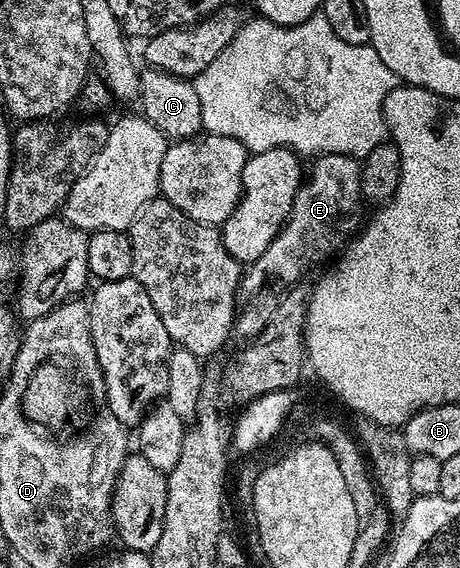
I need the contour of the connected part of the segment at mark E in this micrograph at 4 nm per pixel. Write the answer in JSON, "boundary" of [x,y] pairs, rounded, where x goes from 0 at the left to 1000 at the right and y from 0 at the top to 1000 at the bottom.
{"boundary":[[[700,273],[680,287],[687,289],[678,301],[674,294],[654,322],[617,398],[600,412],[596,424],[587,424],[578,445],[570,445],[570,452],[561,452],[561,460],[528,479],[522,493],[524,514],[572,514],[580,491],[620,491],[622,500],[641,500],[654,489],[650,484],[676,463],[696,463],[713,454],[720,458],[785,398],[785,282],[770,280],[763,273]]]}

